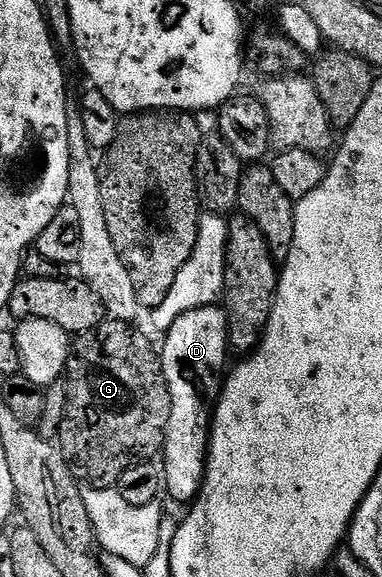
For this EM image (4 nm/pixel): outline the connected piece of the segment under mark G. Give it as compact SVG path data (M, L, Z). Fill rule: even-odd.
M107 318L98 324L90 332L83 332L73 341L70 350L70 362L66 365L66 375L64 383L68 390L68 406L66 407L66 417L60 426L56 440L60 445L62 452L70 461L73 471L77 473L87 485L96 488L114 488L124 474L124 470L132 470L132 466L136 466L145 460L153 460L165 449L166 446L166 431L168 430L168 422L172 414L172 406L176 402L174 393L168 390L168 382L166 381L166 372L162 369L162 358L159 349L154 348L154 344L142 332L137 332L134 329L133 323Z

